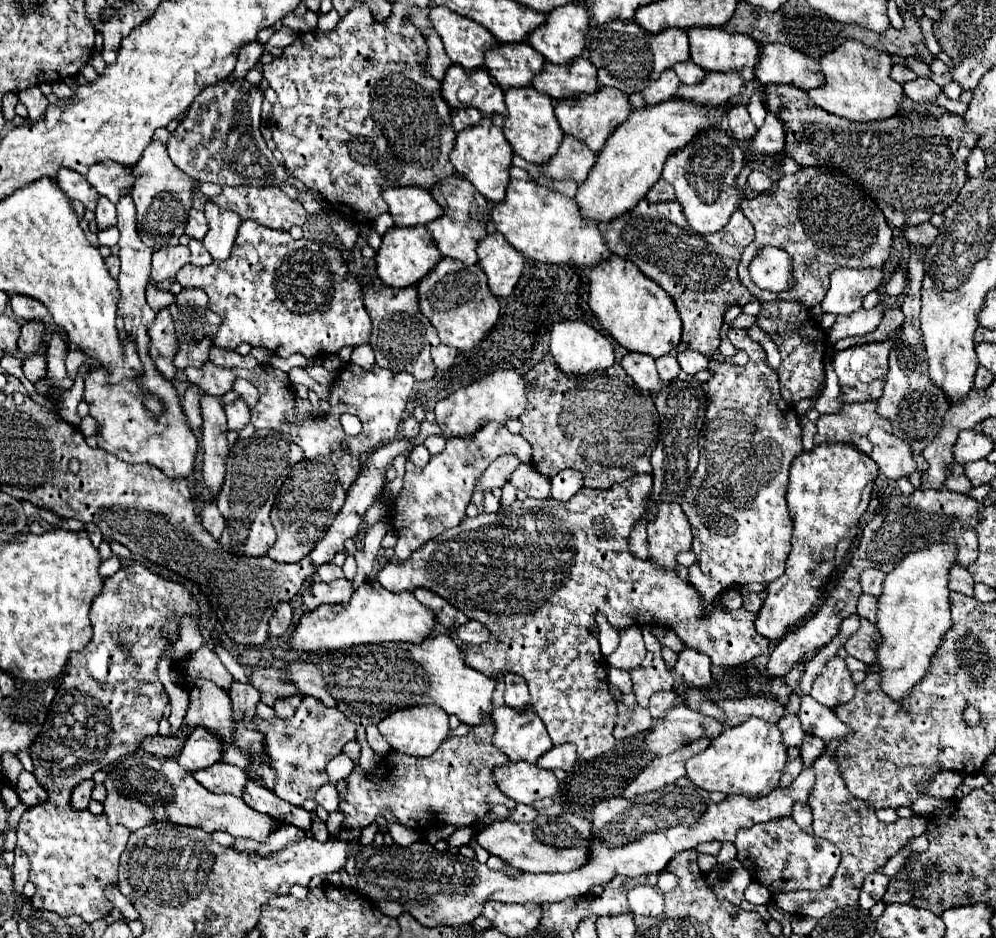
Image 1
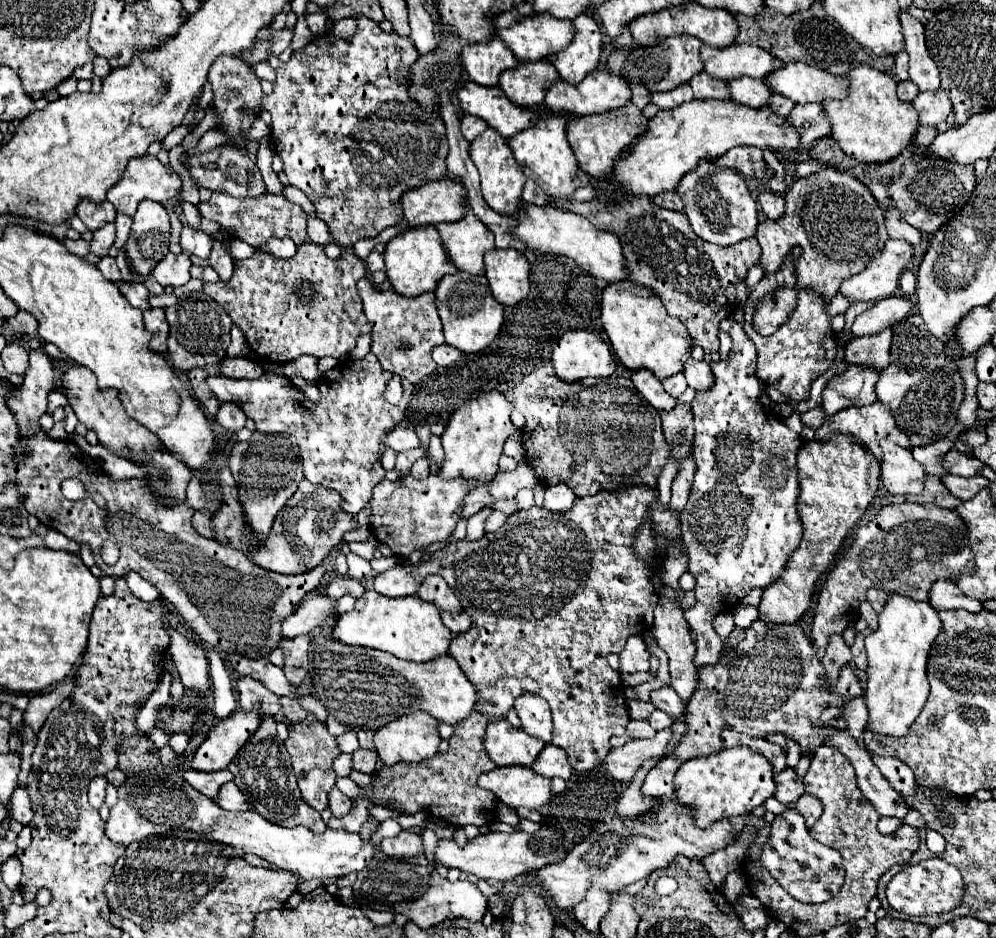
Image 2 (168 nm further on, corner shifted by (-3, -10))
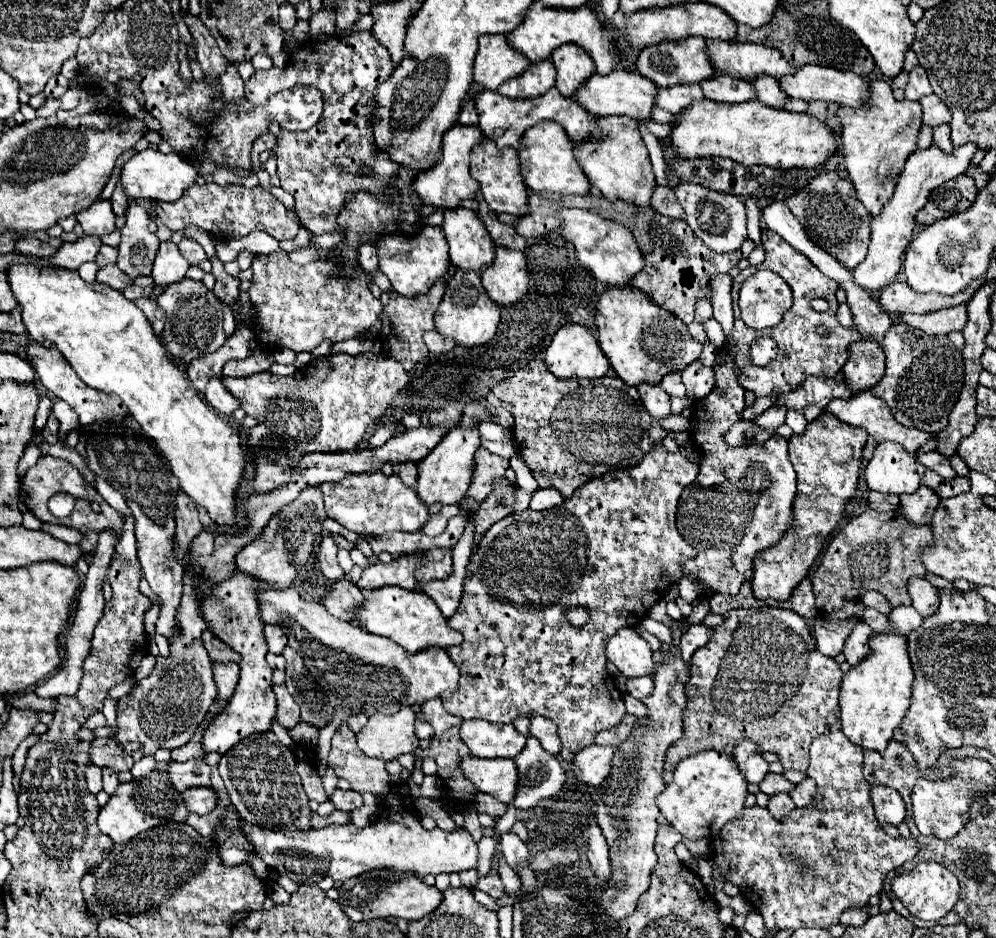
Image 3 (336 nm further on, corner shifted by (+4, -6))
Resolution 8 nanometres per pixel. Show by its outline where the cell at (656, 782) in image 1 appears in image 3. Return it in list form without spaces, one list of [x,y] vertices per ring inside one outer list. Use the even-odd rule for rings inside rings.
[[[764,606],[758,610],[730,610],[724,622],[714,628],[712,640],[698,648],[690,660],[690,682],[686,688],[688,708],[684,712],[684,738],[674,742],[666,752],[664,762],[664,784],[670,784],[674,766],[700,750],[718,750],[732,754],[734,746],[742,738],[758,742],[762,752],[774,750],[784,768],[806,770],[808,768],[808,746],[812,738],[830,730],[840,730],[840,684],[842,670],[834,658],[822,656],[814,644],[814,638],[804,622],[792,610]]]

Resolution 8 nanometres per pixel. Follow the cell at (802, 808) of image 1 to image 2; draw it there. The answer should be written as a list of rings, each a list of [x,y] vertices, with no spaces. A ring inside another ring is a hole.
[[[807,792],[797,800],[795,808],[797,808],[799,814],[805,818],[807,828],[811,828],[811,826],[819,820],[819,816],[821,816],[821,812],[823,812],[823,804],[821,804],[821,800],[815,798],[813,794],[807,794]]]

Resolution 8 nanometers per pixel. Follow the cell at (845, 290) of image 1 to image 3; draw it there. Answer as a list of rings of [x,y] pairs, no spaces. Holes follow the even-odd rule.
[[[932,142],[930,148],[926,148],[926,150],[918,148],[916,152],[912,152],[908,156],[906,166],[894,188],[894,196],[886,204],[886,210],[882,210],[882,214],[878,218],[872,218],[872,236],[870,236],[868,256],[864,258],[864,262],[860,262],[852,270],[854,282],[860,288],[864,288],[868,292],[880,292],[882,288],[886,288],[888,284],[892,284],[896,280],[900,266],[902,266],[902,254],[908,248],[912,234],[914,234],[914,226],[916,226],[914,216],[926,204],[928,192],[942,186],[946,180],[950,180],[958,174],[964,174],[968,170],[976,150],[978,150],[978,146],[974,142],[966,142],[964,146],[954,146],[952,152],[944,152],[942,148],[938,148]]]

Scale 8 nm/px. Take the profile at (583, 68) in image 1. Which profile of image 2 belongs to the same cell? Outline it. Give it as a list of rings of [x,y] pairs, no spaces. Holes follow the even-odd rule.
[[[595,70],[589,72],[581,84],[573,86],[567,84],[565,80],[557,80],[545,96],[545,104],[555,110],[555,112],[565,112],[565,114],[575,114],[575,116],[589,116],[589,114],[601,114],[613,108],[623,108],[625,104],[631,102],[631,88],[625,78],[613,76],[605,70]]]

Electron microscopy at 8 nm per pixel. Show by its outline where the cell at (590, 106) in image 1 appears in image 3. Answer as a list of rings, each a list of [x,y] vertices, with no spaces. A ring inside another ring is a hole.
[[[602,116],[596,118],[596,126],[600,128],[598,138],[586,138],[574,144],[574,156],[590,184],[610,200],[622,198],[636,206],[650,206],[650,192],[656,184],[638,122],[630,116]]]

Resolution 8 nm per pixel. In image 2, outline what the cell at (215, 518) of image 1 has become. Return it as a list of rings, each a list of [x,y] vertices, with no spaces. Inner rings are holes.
[[[195,512],[193,514],[193,528],[207,538],[213,538],[213,530],[211,530],[211,520],[203,514],[203,512]]]

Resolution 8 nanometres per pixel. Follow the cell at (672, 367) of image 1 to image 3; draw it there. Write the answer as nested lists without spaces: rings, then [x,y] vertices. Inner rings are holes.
[[[670,372],[670,374],[666,374],[666,376],[662,378],[660,386],[662,386],[670,396],[686,396],[686,386],[682,384],[678,372]]]

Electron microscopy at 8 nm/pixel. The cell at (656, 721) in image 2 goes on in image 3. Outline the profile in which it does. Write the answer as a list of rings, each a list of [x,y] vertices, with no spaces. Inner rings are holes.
[[[624,694],[624,702],[626,702],[628,714],[634,714],[634,716],[638,716],[638,718],[646,718],[646,716],[648,716],[648,714],[644,714],[644,712],[648,712],[648,710],[644,708],[644,704],[642,704],[640,700],[636,700],[636,698],[632,698],[630,694]]]

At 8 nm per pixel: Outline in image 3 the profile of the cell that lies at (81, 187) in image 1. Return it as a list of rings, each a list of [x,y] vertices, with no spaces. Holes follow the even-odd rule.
[[[100,198],[94,206],[90,206],[86,212],[80,212],[76,218],[86,234],[104,236],[104,234],[110,234],[116,230],[116,226],[114,226],[116,216],[112,212],[110,200]]]

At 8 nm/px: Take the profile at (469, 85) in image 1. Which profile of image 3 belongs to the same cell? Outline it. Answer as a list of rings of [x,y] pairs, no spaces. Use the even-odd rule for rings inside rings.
[[[550,88],[542,96],[524,98],[524,100],[510,100],[494,90],[482,90],[474,96],[474,104],[476,104],[478,116],[480,116],[480,128],[482,128],[484,136],[494,140],[498,146],[518,148],[522,130],[530,128],[542,120],[558,122],[572,140],[584,140],[586,136],[594,136],[594,116],[590,112],[586,112],[582,106],[578,106],[572,98],[562,96],[556,88]]]

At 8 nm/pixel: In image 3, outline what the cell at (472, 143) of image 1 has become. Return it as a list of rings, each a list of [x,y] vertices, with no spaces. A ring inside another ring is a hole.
[[[482,138],[472,150],[470,172],[474,180],[480,184],[480,190],[492,212],[508,212],[516,216],[528,214],[528,188],[520,176],[520,162],[514,148],[498,148],[494,140]]]

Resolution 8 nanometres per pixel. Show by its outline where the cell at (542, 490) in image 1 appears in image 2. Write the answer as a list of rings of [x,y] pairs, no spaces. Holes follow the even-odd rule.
[[[519,462],[519,466],[511,472],[507,470],[501,470],[495,480],[489,484],[489,494],[495,498],[495,500],[509,500],[509,498],[515,498],[515,494],[529,486],[529,488],[535,488],[539,484],[533,468],[525,462]]]

